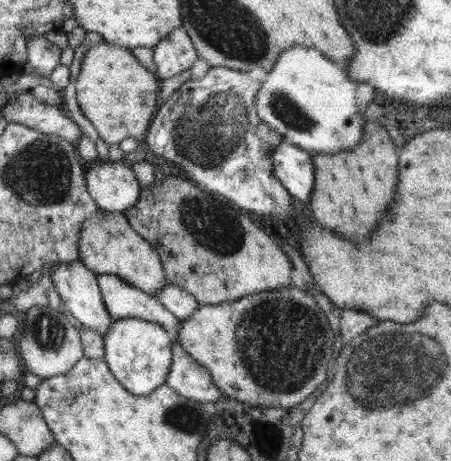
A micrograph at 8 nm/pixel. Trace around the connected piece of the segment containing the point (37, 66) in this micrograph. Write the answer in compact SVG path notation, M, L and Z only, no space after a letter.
M43 35L27 40L27 62L34 68L34 75L49 78L52 70L60 65L61 49Z

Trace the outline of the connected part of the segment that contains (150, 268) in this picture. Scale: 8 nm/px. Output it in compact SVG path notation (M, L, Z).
M96 212L94 216L86 218L78 240L78 250L80 263L96 276L118 276L150 297L156 297L168 284L156 249L130 226L123 213L109 212L106 216L98 216Z

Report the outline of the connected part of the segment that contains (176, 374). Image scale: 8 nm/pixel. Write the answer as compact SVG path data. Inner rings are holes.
M176 340L172 345L172 366L166 384L182 397L207 406L226 399L206 367L199 365Z

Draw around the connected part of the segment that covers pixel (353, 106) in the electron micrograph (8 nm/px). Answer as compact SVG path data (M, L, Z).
M302 46L286 48L276 65L270 68L266 78L260 83L262 86L258 88L254 100L258 116L290 144L306 149L310 153L334 154L346 148L356 148L362 142L365 108L356 103L356 88L360 83L350 79L345 68L325 58L320 51L314 48L302 48Z

